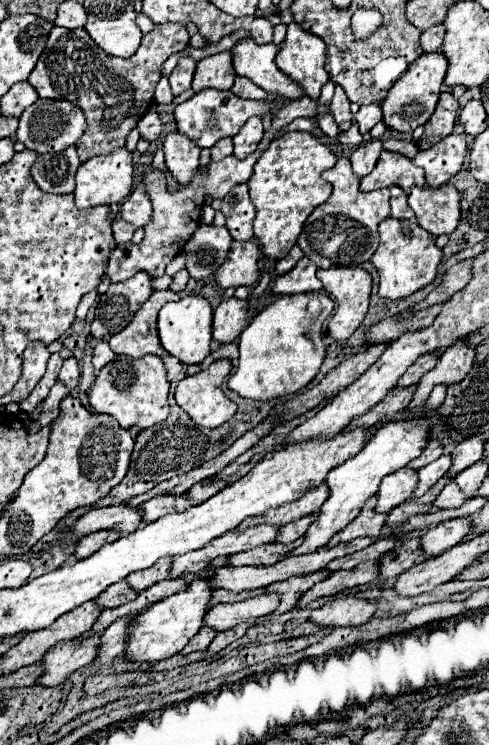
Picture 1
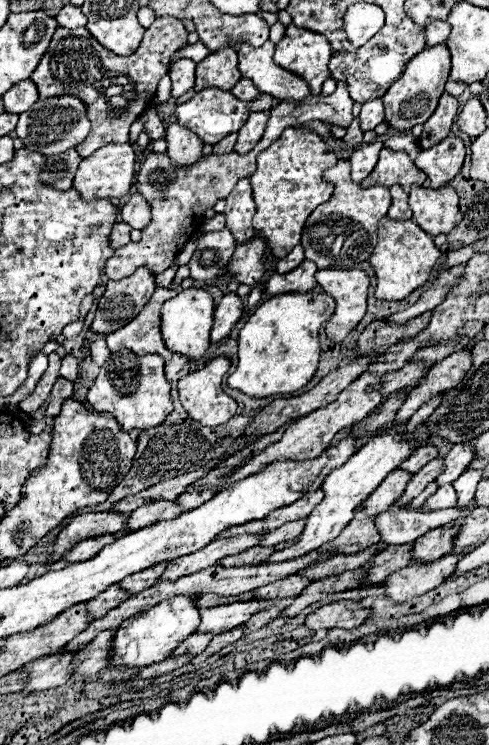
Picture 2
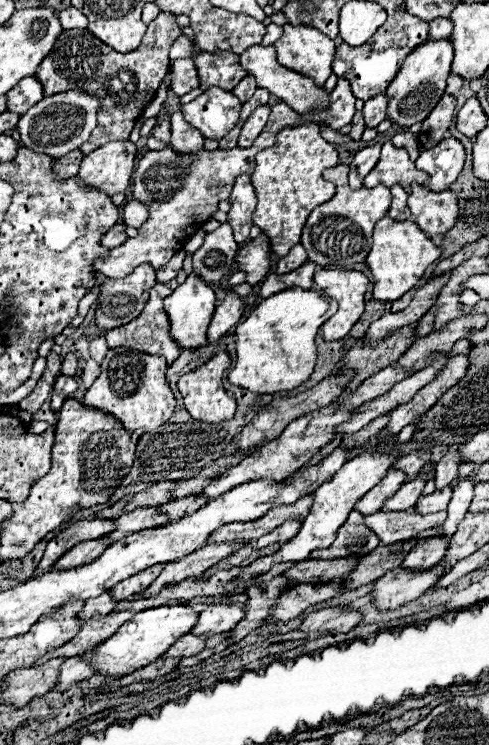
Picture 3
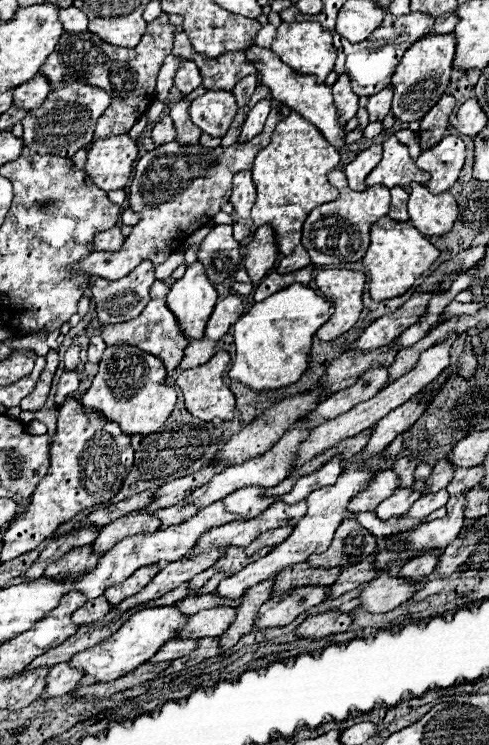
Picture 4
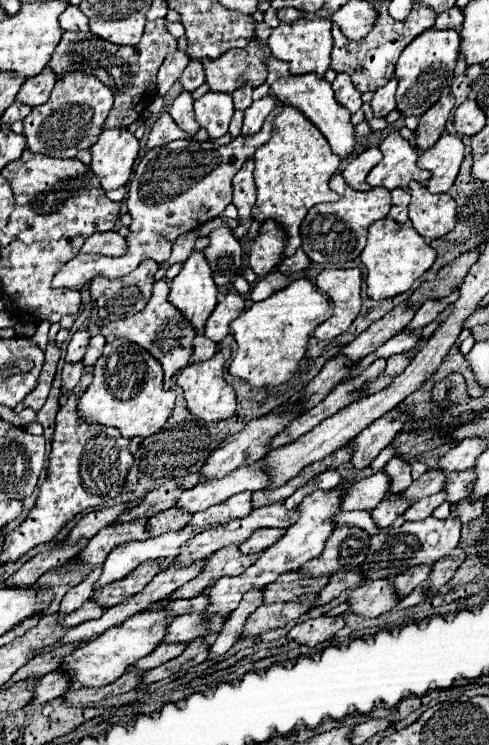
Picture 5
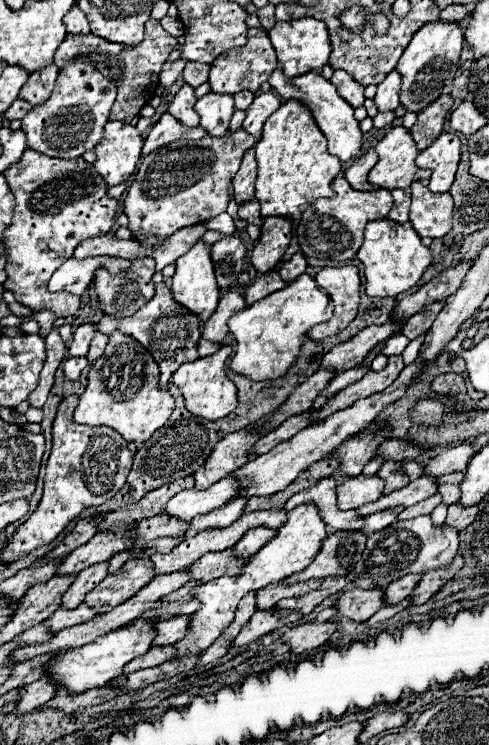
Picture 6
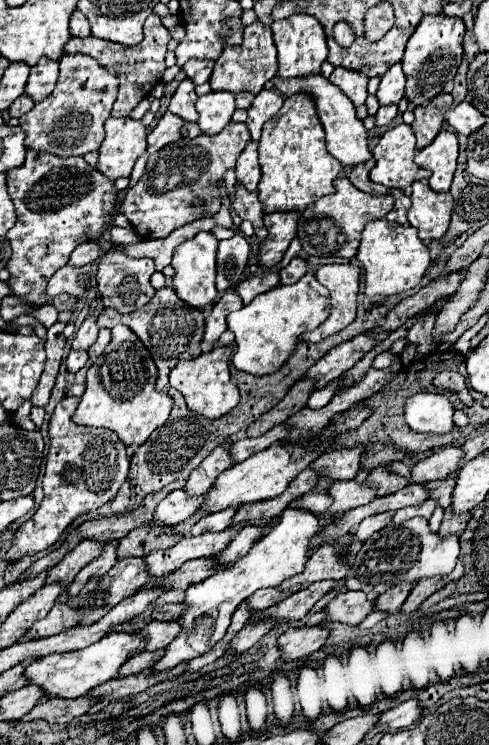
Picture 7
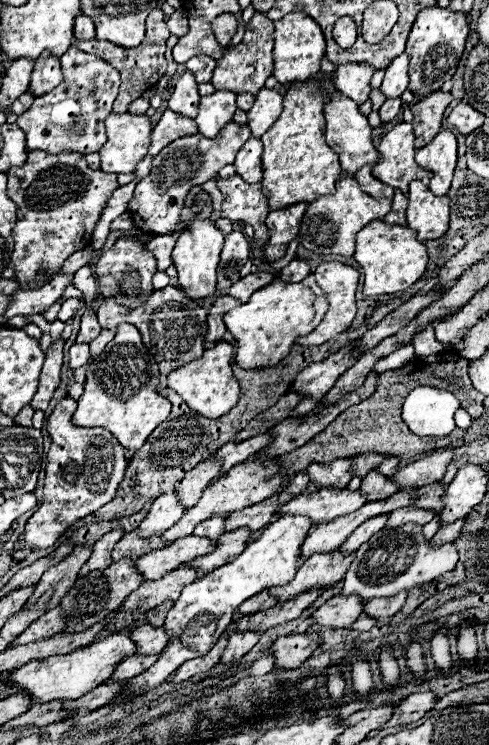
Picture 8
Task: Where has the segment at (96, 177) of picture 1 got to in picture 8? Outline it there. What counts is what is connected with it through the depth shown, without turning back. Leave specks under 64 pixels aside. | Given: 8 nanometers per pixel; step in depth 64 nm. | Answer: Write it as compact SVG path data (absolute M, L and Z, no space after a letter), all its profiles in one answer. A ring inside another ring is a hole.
M110 114L106 118L108 142L100 148L102 170L130 174L148 154L152 122L146 114Z

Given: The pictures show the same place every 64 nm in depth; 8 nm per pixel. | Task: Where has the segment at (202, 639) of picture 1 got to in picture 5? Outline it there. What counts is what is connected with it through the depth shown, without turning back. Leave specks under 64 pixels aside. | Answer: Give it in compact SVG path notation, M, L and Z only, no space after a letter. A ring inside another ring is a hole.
M180 642L180 644L158 644L150 656L144 656L136 664L132 664L128 670L134 670L134 668L136 670L152 670L152 668L158 668L160 664L164 664L164 662L180 656L186 650L186 646L188 644L184 644L184 642Z

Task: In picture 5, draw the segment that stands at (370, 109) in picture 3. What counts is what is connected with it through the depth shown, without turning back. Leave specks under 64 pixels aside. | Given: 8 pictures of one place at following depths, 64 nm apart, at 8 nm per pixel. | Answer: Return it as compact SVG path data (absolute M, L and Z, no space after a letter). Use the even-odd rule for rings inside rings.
M390 78L390 82L382 88L376 90L374 98L372 98L372 110L374 110L374 116L386 116L388 112L392 112L396 108L396 86L398 86L398 80L396 78Z

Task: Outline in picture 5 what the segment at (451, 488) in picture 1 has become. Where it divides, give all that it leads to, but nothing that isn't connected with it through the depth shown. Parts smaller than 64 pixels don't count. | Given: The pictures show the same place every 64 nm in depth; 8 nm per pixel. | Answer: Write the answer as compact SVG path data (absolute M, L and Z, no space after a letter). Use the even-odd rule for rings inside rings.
M438 492L434 496L428 496L426 500L418 500L414 502L404 514L402 518L404 520L422 520L422 516L430 516L434 512L434 508L438 508L442 502L446 500L446 494L444 492Z

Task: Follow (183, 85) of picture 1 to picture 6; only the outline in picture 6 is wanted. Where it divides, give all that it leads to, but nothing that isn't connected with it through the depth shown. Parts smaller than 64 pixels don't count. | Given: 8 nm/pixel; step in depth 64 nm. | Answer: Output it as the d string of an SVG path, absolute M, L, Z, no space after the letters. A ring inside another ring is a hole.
M186 62L186 68L184 68L184 74L182 74L182 78L184 78L184 80L190 84L190 86L198 88L200 84L208 82L208 72L210 72L210 64Z

